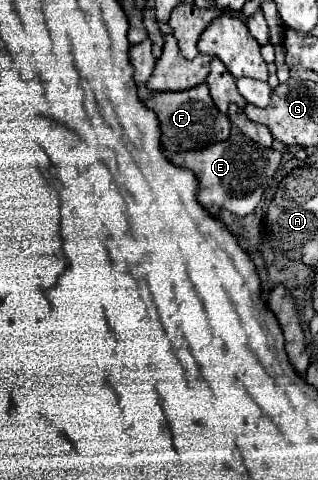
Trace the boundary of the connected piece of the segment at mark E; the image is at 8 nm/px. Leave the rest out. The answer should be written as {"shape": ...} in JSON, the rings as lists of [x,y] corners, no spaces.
{"shape":[[[237,133],[237,135],[231,135],[223,143],[205,147],[203,151],[187,151],[183,155],[173,153],[169,157],[169,161],[175,167],[183,167],[183,169],[189,169],[195,173],[195,177],[199,181],[197,201],[201,207],[227,209],[233,215],[245,217],[245,215],[253,213],[253,209],[263,199],[263,193],[265,193],[269,181],[273,179],[281,157],[275,149],[259,147],[257,143],[251,143],[251,139],[247,139],[245,135]]]}

